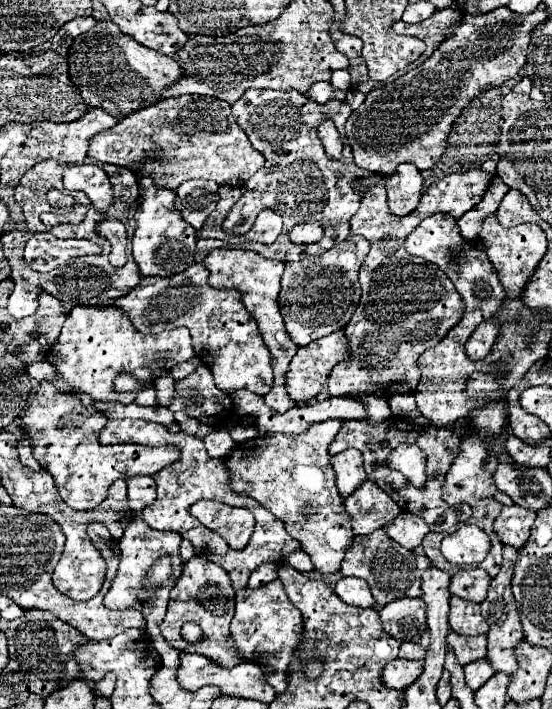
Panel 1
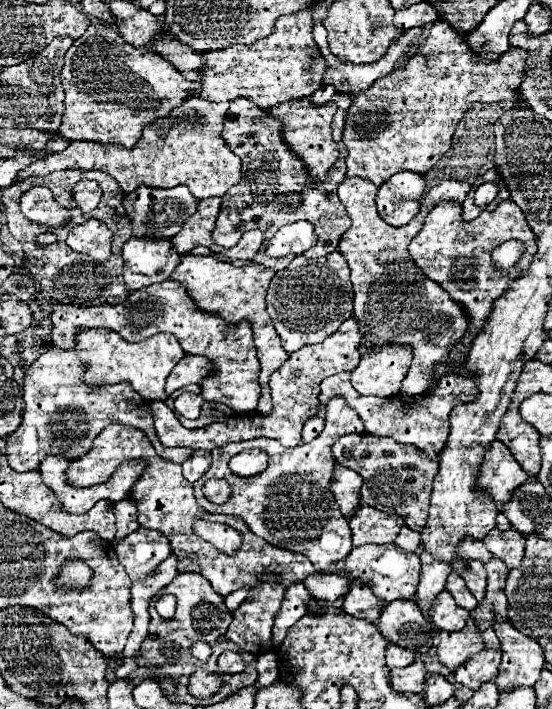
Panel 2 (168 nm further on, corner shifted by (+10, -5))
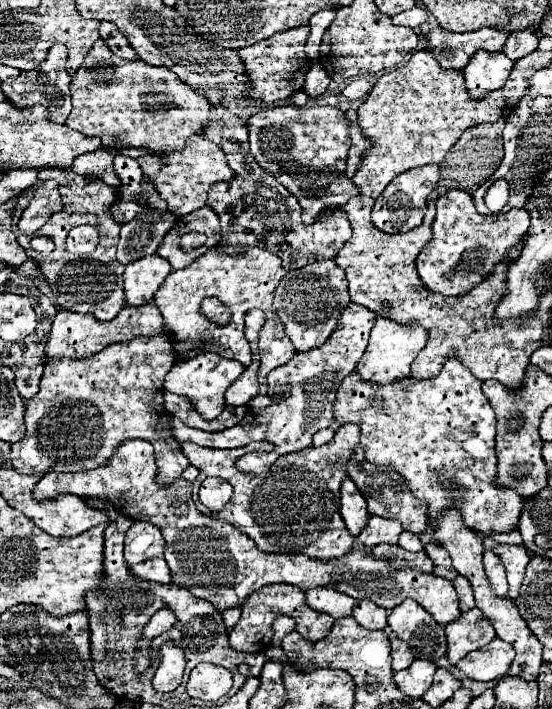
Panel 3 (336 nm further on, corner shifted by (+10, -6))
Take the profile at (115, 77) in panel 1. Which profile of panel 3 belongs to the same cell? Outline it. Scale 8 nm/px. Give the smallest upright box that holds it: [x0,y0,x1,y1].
[67,47,211,155]

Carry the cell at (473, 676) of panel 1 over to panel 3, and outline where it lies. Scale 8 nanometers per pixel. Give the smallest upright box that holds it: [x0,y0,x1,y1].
[455,637,515,681]

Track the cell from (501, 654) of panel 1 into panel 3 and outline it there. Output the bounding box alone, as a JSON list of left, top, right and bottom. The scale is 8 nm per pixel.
[483,551,507,597]

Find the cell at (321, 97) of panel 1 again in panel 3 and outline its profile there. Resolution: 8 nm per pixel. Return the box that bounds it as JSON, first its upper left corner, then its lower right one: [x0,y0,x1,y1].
[247,107,359,223]

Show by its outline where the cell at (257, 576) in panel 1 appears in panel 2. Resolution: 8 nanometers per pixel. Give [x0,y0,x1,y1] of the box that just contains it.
[225,586,249,612]

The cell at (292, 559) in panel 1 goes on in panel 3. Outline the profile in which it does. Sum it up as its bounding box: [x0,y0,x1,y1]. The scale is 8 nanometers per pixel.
[273,617,295,647]

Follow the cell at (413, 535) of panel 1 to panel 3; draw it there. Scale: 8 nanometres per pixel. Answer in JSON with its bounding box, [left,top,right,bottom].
[397,531,423,551]

